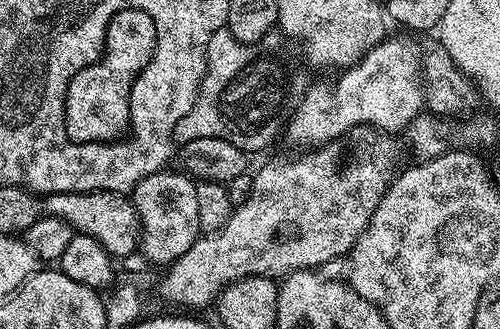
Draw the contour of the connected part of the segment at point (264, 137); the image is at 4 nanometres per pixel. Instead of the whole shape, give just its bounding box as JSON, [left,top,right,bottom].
[174,29,309,152]

